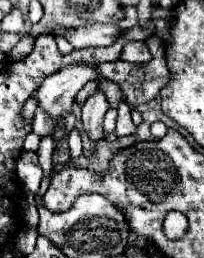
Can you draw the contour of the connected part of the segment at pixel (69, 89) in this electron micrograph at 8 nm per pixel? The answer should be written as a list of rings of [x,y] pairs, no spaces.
[[[72,64],[60,68],[56,74],[50,74],[38,90],[38,106],[42,106],[54,120],[54,138],[63,140],[66,130],[62,114],[68,112],[74,104],[76,92],[90,80],[96,80],[100,74],[94,64]]]

